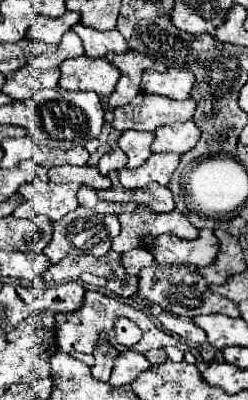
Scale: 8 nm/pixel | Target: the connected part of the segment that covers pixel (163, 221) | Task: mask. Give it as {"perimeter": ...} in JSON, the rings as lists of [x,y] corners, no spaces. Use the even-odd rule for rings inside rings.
{"perimeter":[[[143,204],[133,214],[121,214],[121,234],[113,240],[113,250],[123,254],[131,248],[147,248],[157,236],[171,234],[185,240],[195,240],[199,230],[177,208],[157,214]]]}

